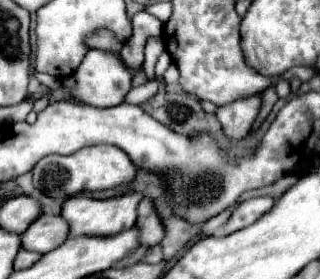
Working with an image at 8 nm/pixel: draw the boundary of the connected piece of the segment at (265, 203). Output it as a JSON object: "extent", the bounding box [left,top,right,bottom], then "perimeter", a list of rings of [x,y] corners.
{"extent":[224,196,274,234],"perimeter":[[[262,196],[262,198],[250,198],[246,202],[242,202],[234,214],[230,216],[230,220],[224,226],[224,234],[232,234],[236,230],[242,230],[250,224],[254,224],[258,218],[262,218],[262,214],[266,214],[272,206],[274,206],[274,198],[270,196]]]}

